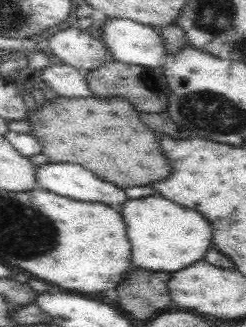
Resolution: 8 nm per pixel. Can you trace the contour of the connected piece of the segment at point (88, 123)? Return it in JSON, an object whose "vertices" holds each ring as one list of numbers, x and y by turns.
{"vertices":[[57,95,54,99,45,99,42,105,26,108,25,124,31,127,30,135,40,144,40,153,49,163,75,163,91,171,95,176,115,186,147,186,155,180,167,176,167,160,163,158,155,136,143,126,137,116,137,110,120,96,67,98]]}

